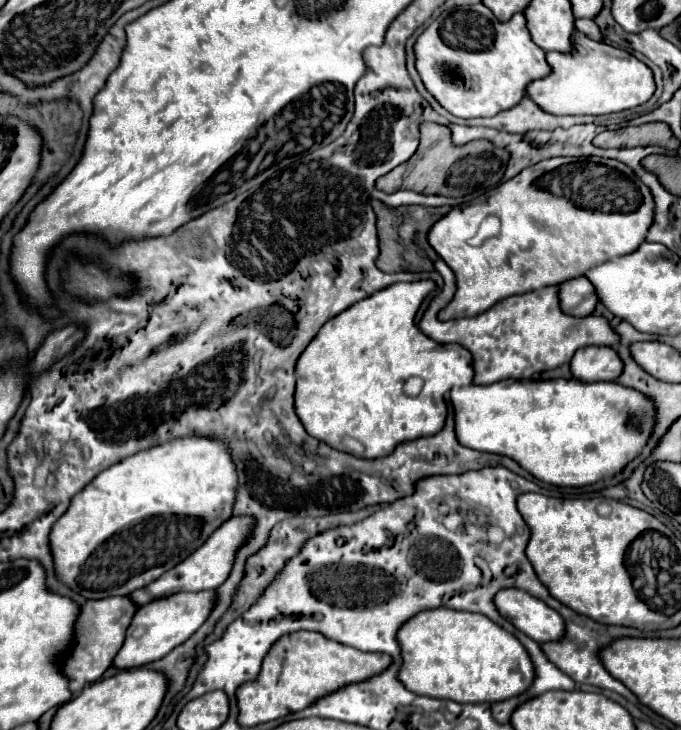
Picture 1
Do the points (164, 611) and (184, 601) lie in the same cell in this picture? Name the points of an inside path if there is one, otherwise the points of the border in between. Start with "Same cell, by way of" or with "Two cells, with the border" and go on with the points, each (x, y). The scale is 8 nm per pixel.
Same cell, by way of (174, 610)

